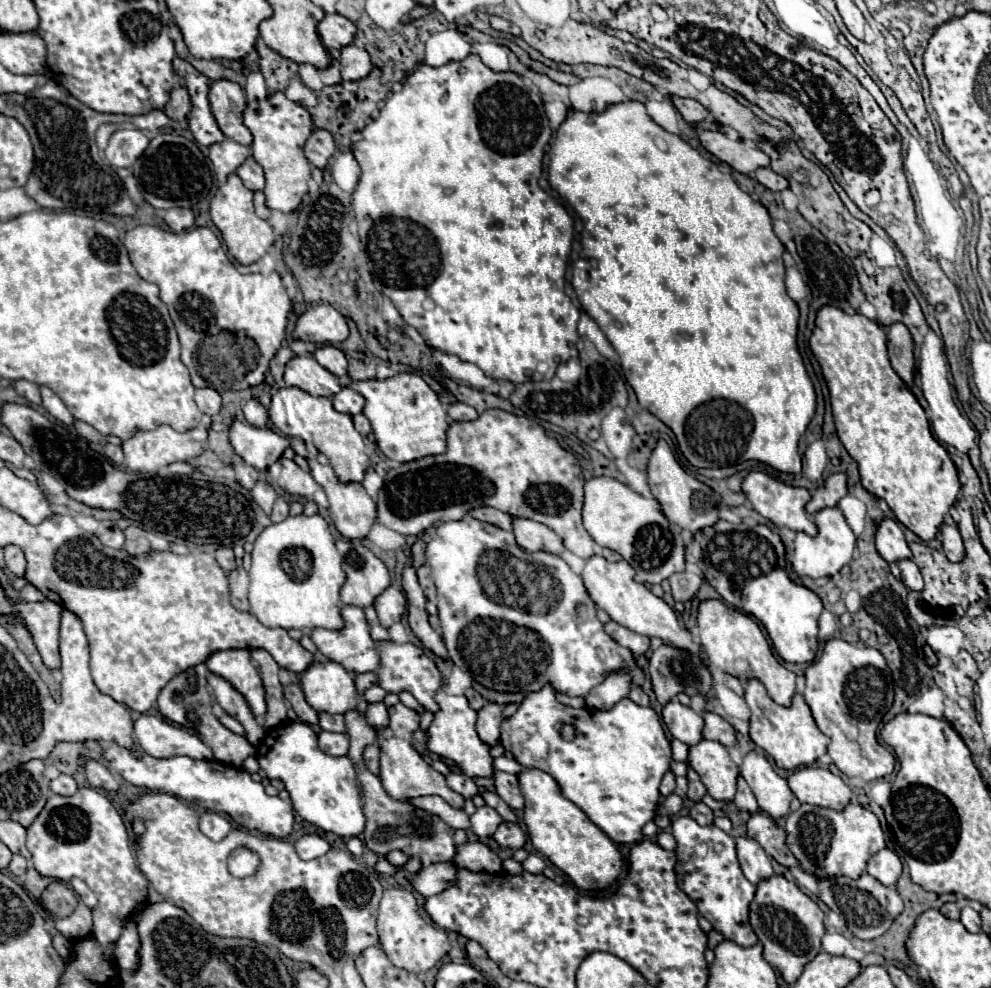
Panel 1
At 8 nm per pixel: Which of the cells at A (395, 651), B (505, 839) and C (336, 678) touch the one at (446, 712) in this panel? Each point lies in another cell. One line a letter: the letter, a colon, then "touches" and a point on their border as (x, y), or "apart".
A: touches (436, 701)
B: apart
C: apart

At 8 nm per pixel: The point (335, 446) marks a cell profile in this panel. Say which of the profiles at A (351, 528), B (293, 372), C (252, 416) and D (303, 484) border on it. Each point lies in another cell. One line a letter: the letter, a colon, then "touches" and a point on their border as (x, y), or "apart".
A: touches (339, 477)
B: touches (306, 391)
C: touches (268, 417)
D: apart

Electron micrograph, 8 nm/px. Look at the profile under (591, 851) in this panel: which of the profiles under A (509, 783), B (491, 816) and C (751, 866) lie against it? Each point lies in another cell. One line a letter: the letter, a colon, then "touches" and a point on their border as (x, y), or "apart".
A: touches (520, 791)
B: apart
C: apart

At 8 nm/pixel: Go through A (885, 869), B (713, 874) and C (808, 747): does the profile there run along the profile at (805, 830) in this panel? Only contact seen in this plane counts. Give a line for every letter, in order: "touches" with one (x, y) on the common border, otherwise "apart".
A: touches (872, 855)
B: apart
C: apart

